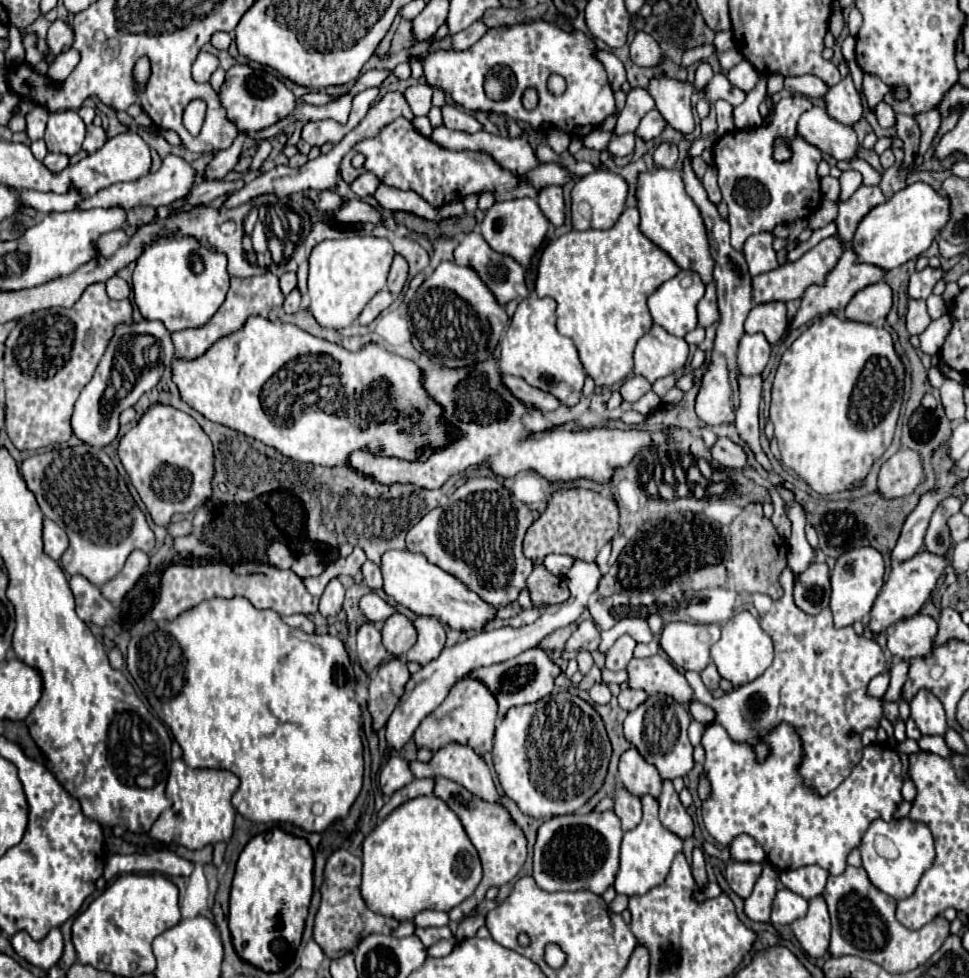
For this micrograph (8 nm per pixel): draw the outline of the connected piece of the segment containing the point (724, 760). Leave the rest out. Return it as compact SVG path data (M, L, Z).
M711 723L703 733L703 749L705 749L705 765L703 773L711 785L711 797L703 801L703 823L711 837L723 845L729 845L735 835L747 833L757 843L761 843L767 861L781 871L799 869L803 865L819 865L827 869L831 875L841 875L847 867L847 855L851 849L859 847L865 829L875 819L893 819L901 797L903 777L901 777L901 757L887 743L873 743L863 747L863 757L851 771L851 775L829 795L817 795L811 787L803 785L803 777L799 775L799 767L803 763L803 743L799 731L789 723L777 723L759 739L769 747L769 755L763 763L757 761L755 749L747 743L737 743L729 737L729 733Z

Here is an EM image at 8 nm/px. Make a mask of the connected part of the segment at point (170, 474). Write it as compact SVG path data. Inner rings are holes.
M171 405L151 407L121 439L119 459L153 521L165 527L175 513L189 513L211 497L213 447L199 423Z

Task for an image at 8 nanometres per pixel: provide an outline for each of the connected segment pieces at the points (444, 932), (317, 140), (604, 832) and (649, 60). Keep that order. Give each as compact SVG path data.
M447 925L443 927L425 927L425 929L415 929L415 935L421 939L421 943L425 947L431 947L433 943L437 943L439 939L453 939L451 935L451 929Z
M333 119L329 121L311 121L305 123L301 137L309 143L309 145L323 145L327 141L331 143L339 143L339 139L343 139L343 135L349 131L347 125L341 125Z
M613 811L563 815L547 819L537 831L533 849L533 877L545 891L591 891L603 895L619 871L621 821Z
M639 33L635 35L633 43L631 43L631 61L639 67L657 67L663 59L663 51L659 47L659 43L647 35L647 33Z

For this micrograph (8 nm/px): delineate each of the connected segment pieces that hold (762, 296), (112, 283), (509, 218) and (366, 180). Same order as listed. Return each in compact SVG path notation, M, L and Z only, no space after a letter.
M827 237L817 247L807 251L801 259L797 259L795 263L785 263L769 273L757 275L753 279L753 301L755 303L769 303L769 301L783 301L785 303L791 299L801 299L809 285L823 285L825 283L827 273L837 265L841 253L843 253L841 241L837 237Z
M113 275L109 281L107 281L107 295L111 299L127 299L131 293L129 289L129 283L117 275Z
M523 197L523 199L511 199L511 201L503 201L503 203L495 203L487 213L485 219L481 223L481 235L483 239L489 243L489 247L497 253L509 255L513 257L521 267L527 267L531 263L533 253L541 247L547 229L549 229L549 221L547 217L541 213L539 205L535 199L531 197Z
M363 173L363 175L357 177L353 183L349 183L351 191L353 191L355 195L359 195L361 199L373 195L373 191L375 191L377 185L379 185L379 179L375 179L375 175L371 175L371 173Z

